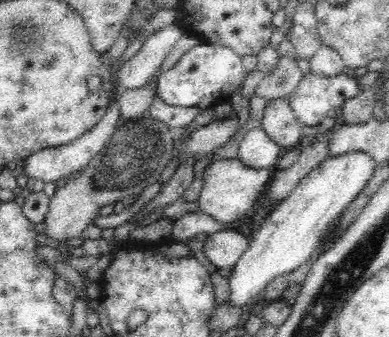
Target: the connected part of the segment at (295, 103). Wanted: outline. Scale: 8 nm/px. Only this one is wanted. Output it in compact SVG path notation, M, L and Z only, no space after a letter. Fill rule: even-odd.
M309 71L286 97L302 125L315 127L330 109L339 110L343 102L362 92L358 78L349 77L344 72L321 77Z

